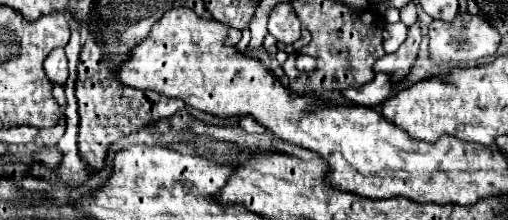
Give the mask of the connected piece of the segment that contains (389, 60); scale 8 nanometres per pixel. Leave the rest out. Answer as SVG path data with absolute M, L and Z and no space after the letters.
M416 19L414 25L408 27L408 37L406 41L400 45L400 49L392 55L384 55L382 59L376 61L376 73L390 73L396 81L404 79L410 71L410 67L414 65L414 59L418 55L418 45L422 39L422 31L420 31L420 19Z

